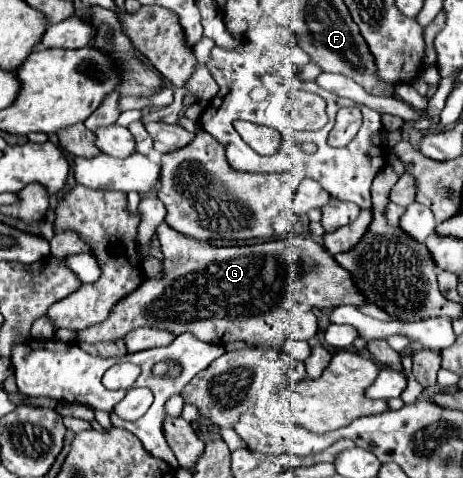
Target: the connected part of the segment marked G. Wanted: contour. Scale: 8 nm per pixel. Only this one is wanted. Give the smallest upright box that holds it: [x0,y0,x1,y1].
[76,222,366,348]

